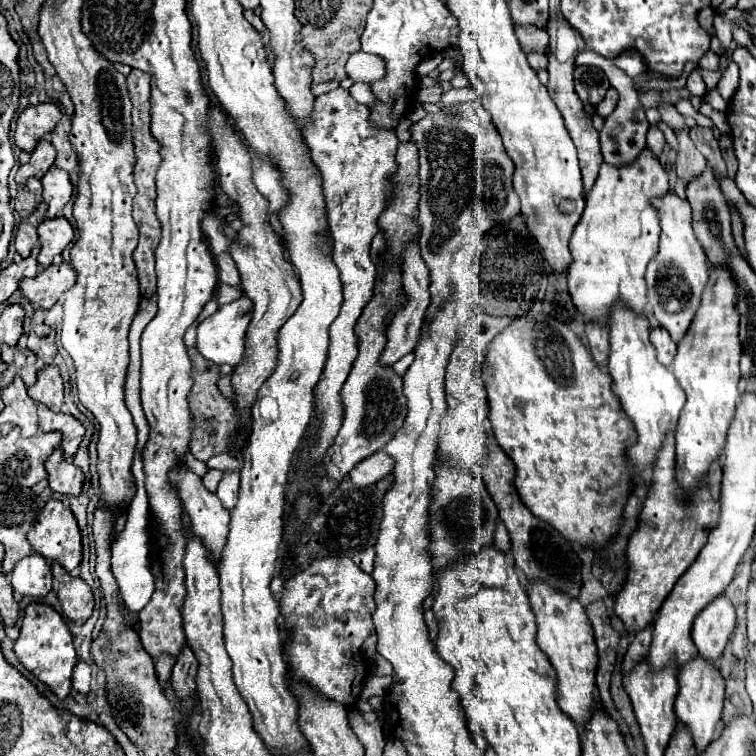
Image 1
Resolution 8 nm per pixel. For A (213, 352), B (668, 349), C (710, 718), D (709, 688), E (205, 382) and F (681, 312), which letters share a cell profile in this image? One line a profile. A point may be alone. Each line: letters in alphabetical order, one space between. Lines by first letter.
A
B
C D
E
F

